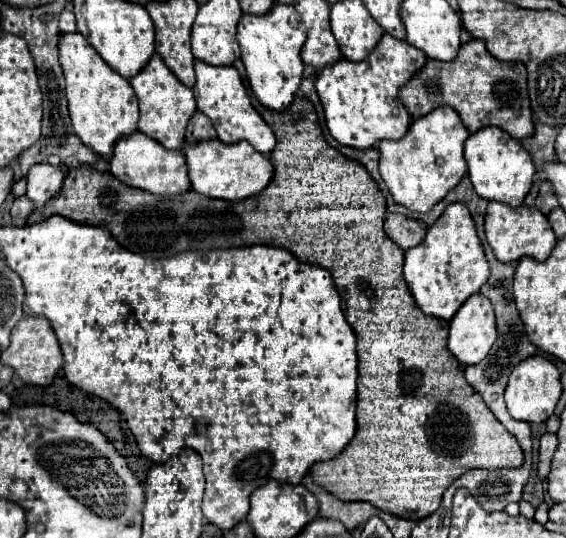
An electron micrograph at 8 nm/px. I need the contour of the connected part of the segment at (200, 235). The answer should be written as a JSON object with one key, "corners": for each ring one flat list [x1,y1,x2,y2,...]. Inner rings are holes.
{"corners":[[255,97,251,101,277,137,277,147,271,153,275,177,263,193,237,203,209,199,195,191,161,199,149,191,123,185,111,173,99,173,89,169,89,165,81,165,67,173,63,191,51,199,49,205,37,209,27,223,61,215,81,225,101,225,109,229,121,247,155,259,167,259,181,251,269,245,289,249,289,253,293,253,299,261,327,269,341,295,347,323,353,327,357,337,357,433,335,459,315,463,311,467,311,477,317,485,341,501,367,501,395,517,421,521,439,509,443,491,461,473,475,467,521,467,525,459,517,439,497,421,479,393,465,381,461,363,453,357,453,353,449,353,449,323,421,313,413,301,403,277,403,249,397,247,383,231,387,209,385,195,379,191,379,185,369,177,361,163,343,157,325,141,317,123,317,113,307,99,295,97,291,107,281,113,265,109]]}

